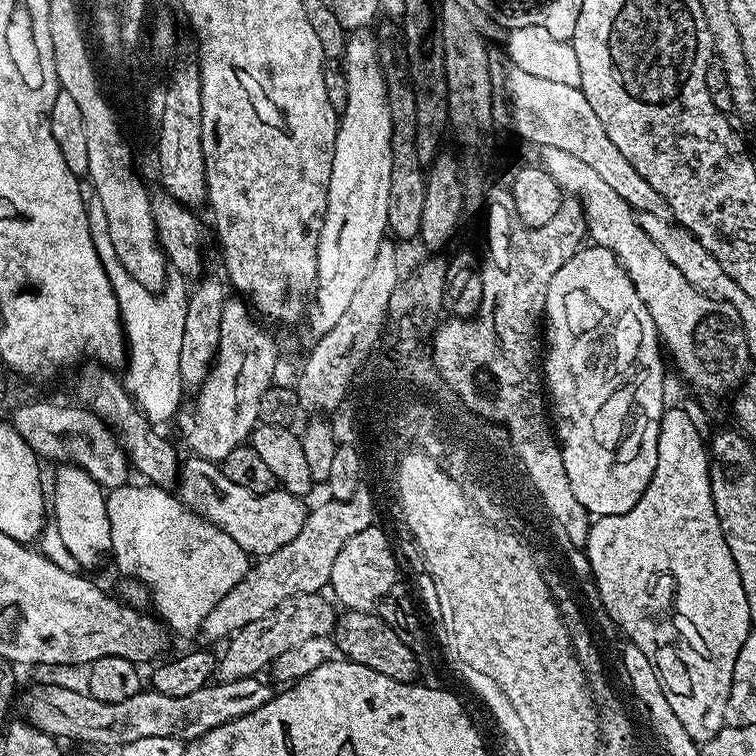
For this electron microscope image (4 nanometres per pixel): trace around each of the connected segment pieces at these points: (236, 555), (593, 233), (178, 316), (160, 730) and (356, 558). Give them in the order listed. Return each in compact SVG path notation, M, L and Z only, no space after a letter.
M135 482L126 483L124 486L120 486L117 489L109 491L107 493L108 501L106 502L106 514L110 518L110 542L112 543L112 550L110 553L111 559L116 559L116 568L121 572L124 578L131 578L133 581L140 581L148 588L149 593L154 597L154 600L160 603L160 608L165 612L165 616L162 616L163 623L167 625L173 633L176 632L180 636L192 636L201 631L204 627L204 619L210 614L210 610L214 610L214 606L218 603L222 597L230 590L234 590L242 578L248 572L250 567L249 553L242 550L242 546L238 546L238 542L234 542L234 538L230 538L230 534L226 534L224 529L214 526L209 520L204 519L196 513L195 510L189 508L181 499L178 499L169 489L157 488L155 484L151 482Z
M554 148L539 149L539 167L546 169L550 178L558 182L561 193L579 200L584 207L584 217L588 227L588 236L591 243L597 248L610 250L620 260L620 265L626 270L626 274L634 282L642 302L648 310L650 316L654 318L656 329L660 332L660 339L663 347L667 350L676 362L681 374L693 384L700 392L709 392L712 396L720 396L723 392L731 393L744 383L745 376L748 375L750 367L750 357L748 355L746 334L743 332L743 322L739 318L735 307L725 300L717 300L708 296L705 292L700 292L682 275L682 270L654 246L654 238L646 234L646 230L640 228L639 219L634 215L634 211L627 202L622 200L621 195L612 187L609 187L601 175L591 166L586 166L585 162L577 159L573 154L568 154L564 150Z
M92 198L87 201L87 206L90 234L110 278L110 286L118 300L120 321L124 324L126 367L122 375L123 386L146 419L154 426L161 426L168 419L169 423L180 412L180 399L186 395L178 370L178 357L182 355L182 330L186 326L188 305L183 295L160 296L164 294L157 294L153 289L134 282L126 266L122 266L118 260L118 254L114 254L114 242L110 242L110 230L106 226L106 210L102 210L102 202Z
M247 676L241 680L212 682L202 690L194 690L194 694L186 694L186 698L170 698L170 694L141 690L134 698L125 698L122 702L98 702L98 698L88 695L87 691L75 692L72 688L32 688L24 696L23 715L27 723L47 736L105 744L113 750L138 742L138 738L174 738L191 742L270 702L274 688L260 679L264 678Z
M373 526L351 536L346 546L338 550L338 558L334 558L334 570L330 570L328 582L330 592L345 604L345 609L354 612L373 611L398 582L396 556L392 553L387 534L379 526Z

